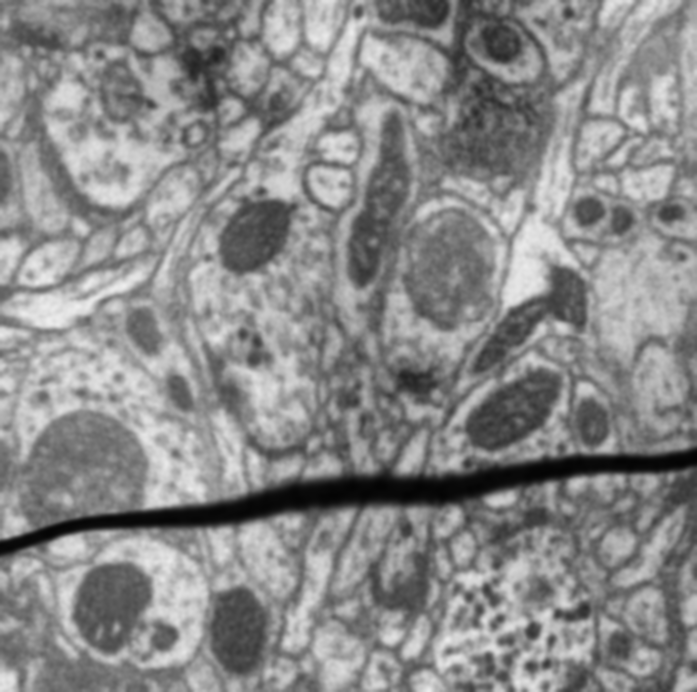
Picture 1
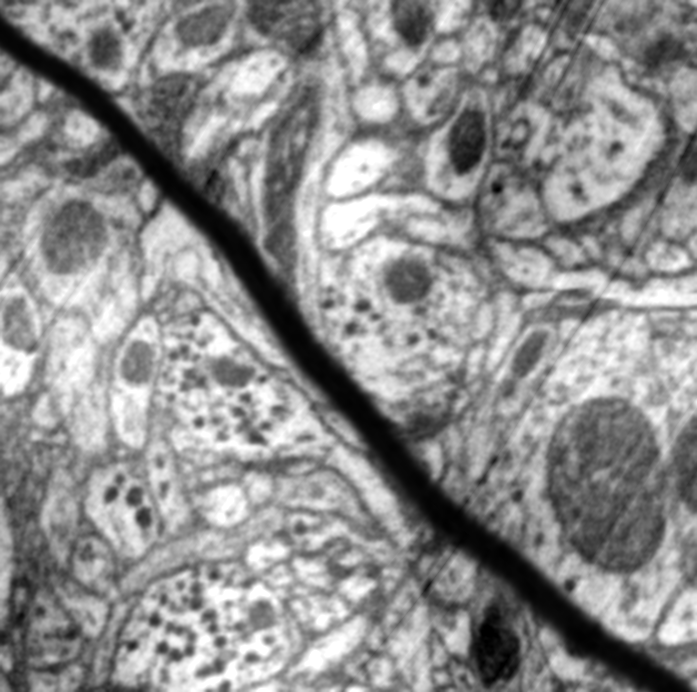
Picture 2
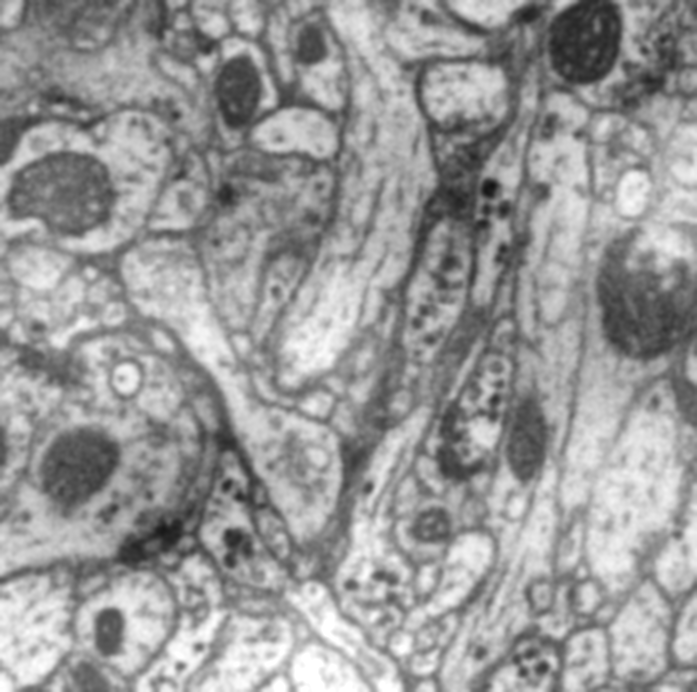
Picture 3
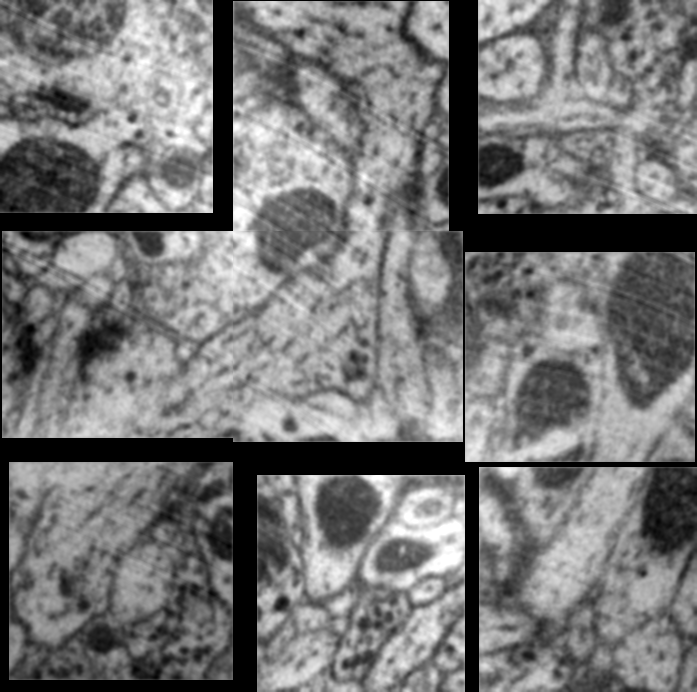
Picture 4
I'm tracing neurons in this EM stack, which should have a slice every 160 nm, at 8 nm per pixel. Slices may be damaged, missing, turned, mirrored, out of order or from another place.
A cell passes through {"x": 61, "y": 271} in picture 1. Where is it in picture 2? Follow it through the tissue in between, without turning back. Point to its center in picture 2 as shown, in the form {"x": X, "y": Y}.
{"x": 664, "y": 260}

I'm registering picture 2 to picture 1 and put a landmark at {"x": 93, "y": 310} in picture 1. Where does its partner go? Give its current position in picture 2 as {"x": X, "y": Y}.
{"x": 596, "y": 293}

